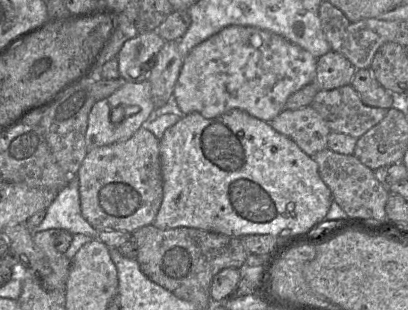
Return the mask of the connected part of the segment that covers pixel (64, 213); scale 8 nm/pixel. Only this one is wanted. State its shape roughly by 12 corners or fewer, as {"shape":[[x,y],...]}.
{"shape":[[71,176],[30,232],[64,229],[98,239],[82,216],[79,182]]}

